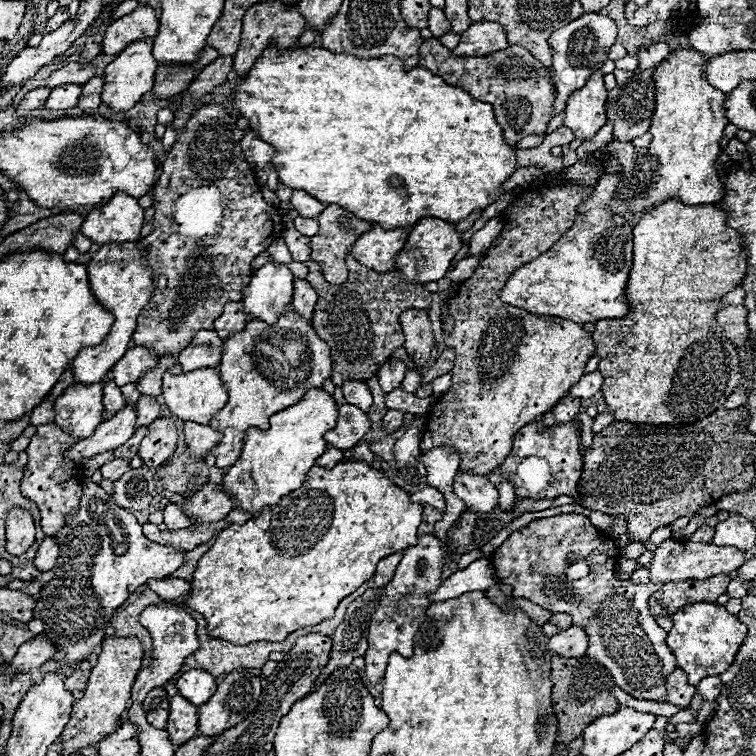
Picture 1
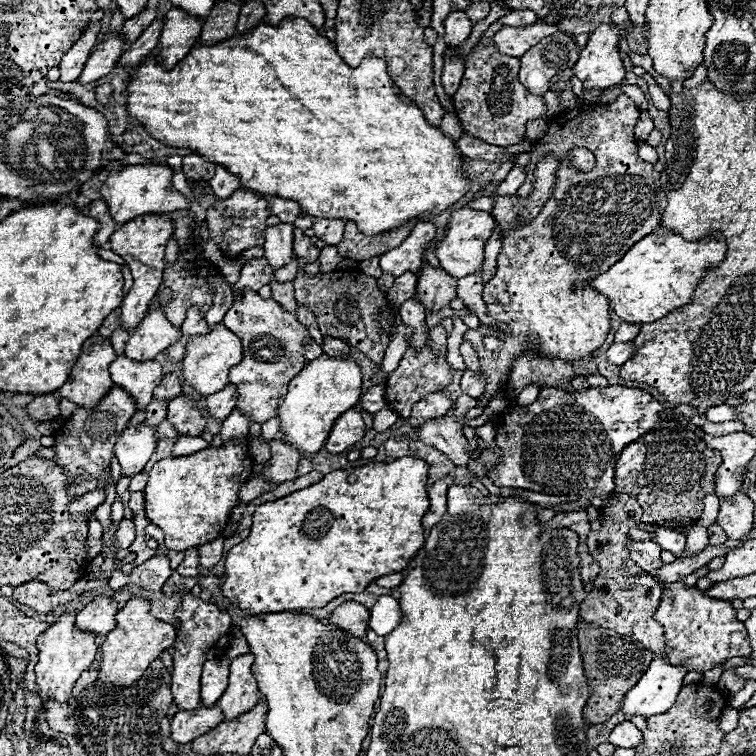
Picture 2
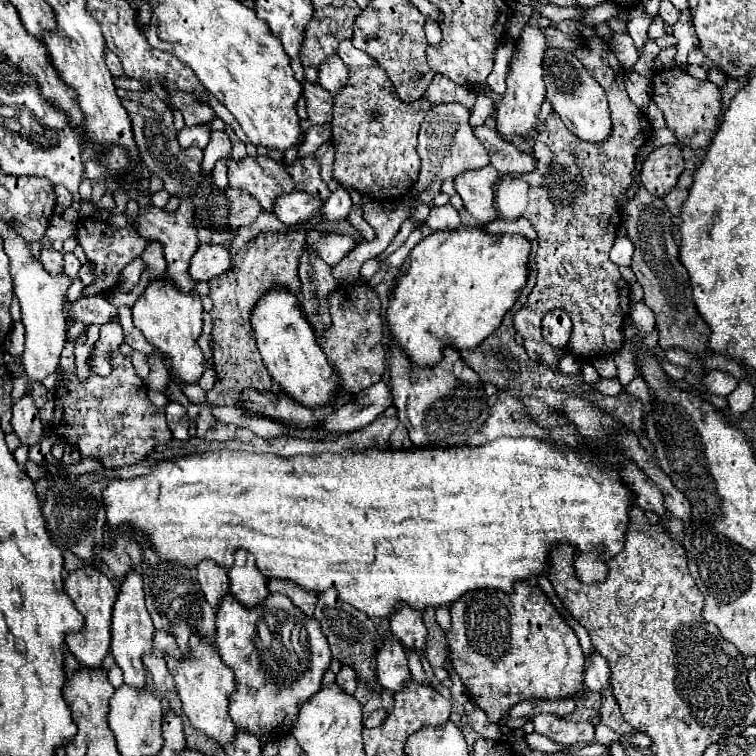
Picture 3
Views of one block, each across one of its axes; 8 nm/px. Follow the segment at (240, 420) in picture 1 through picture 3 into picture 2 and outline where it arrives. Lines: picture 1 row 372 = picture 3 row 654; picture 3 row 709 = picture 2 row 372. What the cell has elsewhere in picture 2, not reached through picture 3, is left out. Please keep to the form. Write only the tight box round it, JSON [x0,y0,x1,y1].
[224,290,312,424]

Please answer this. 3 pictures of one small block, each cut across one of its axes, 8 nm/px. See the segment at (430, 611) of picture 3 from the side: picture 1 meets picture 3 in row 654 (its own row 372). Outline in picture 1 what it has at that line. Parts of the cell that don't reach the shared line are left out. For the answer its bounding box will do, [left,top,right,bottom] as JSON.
[422,348,456,384]

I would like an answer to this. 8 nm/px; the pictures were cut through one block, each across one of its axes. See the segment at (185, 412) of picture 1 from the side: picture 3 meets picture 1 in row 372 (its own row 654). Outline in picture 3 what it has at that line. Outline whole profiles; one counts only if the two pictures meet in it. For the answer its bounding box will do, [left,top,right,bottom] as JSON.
[166,634,236,744]

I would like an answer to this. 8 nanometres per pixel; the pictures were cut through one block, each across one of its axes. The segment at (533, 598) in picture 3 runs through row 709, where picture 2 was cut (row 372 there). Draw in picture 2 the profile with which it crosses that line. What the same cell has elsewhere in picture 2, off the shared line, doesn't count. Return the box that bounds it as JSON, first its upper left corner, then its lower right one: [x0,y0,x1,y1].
[462,94,666,406]

